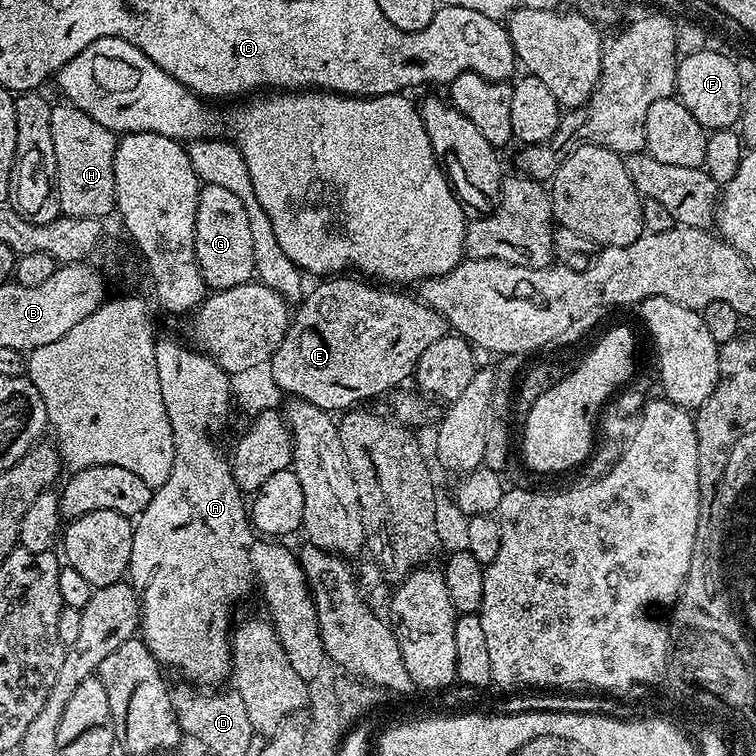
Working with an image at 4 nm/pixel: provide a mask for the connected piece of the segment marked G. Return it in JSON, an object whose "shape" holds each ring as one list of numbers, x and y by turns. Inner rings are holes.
{"shape":[[204,184,198,194,198,214,194,226,194,250,200,273,204,279,205,289,219,290,233,288,239,284,247,284,256,276,256,263,254,262,254,238,250,234,250,217,246,214,246,206,242,206,240,199,226,186]]}

